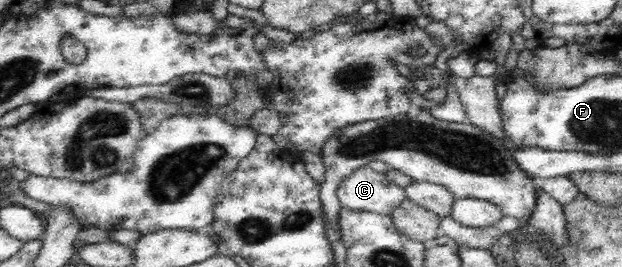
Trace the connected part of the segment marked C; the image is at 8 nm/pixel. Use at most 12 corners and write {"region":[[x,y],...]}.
{"region":[[369,165],[337,186],[347,210],[391,215],[405,188]]}

